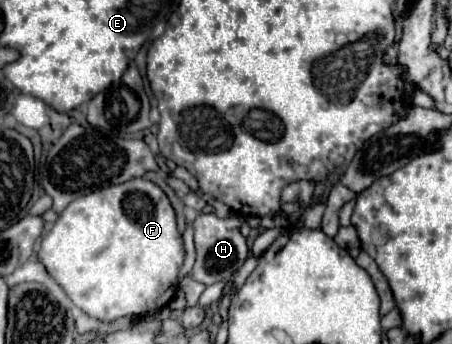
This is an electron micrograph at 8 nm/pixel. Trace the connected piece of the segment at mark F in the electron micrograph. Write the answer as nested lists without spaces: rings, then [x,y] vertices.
[[[139,177],[139,179],[131,179],[127,183],[121,183],[121,185],[111,185],[111,187],[105,187],[105,189],[99,189],[99,191],[93,191],[89,195],[83,195],[79,199],[75,199],[61,215],[59,219],[55,221],[55,225],[51,227],[51,231],[45,233],[43,241],[41,241],[41,247],[37,251],[37,257],[39,261],[43,263],[43,267],[47,269],[47,273],[63,287],[63,291],[69,295],[69,299],[81,309],[85,311],[89,317],[97,319],[97,321],[103,321],[103,323],[113,323],[113,321],[119,321],[123,317],[145,317],[147,313],[153,313],[157,309],[163,309],[165,305],[171,303],[171,299],[175,297],[177,289],[179,289],[179,271],[181,271],[181,265],[183,265],[183,237],[177,229],[177,223],[175,223],[175,211],[167,199],[167,195],[151,181]]]

